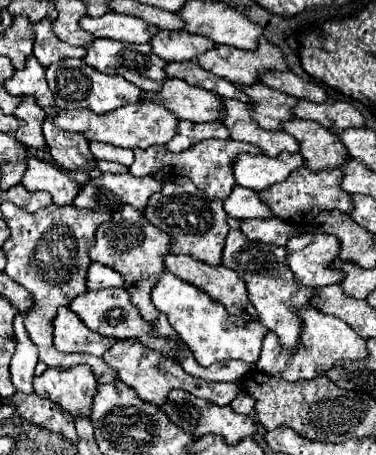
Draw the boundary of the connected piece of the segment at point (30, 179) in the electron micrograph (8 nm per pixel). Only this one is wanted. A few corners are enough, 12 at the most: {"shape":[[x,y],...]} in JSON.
{"shape":[[27,160],[21,182],[29,192],[49,192],[71,206],[79,184],[61,168]]}

